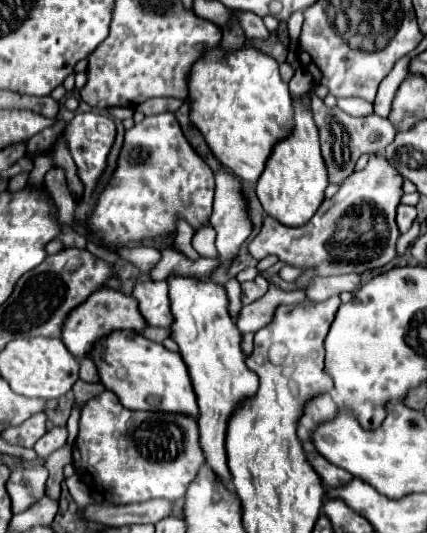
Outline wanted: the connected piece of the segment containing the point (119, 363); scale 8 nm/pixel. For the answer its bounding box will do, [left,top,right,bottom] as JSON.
[91,330,199,418]

